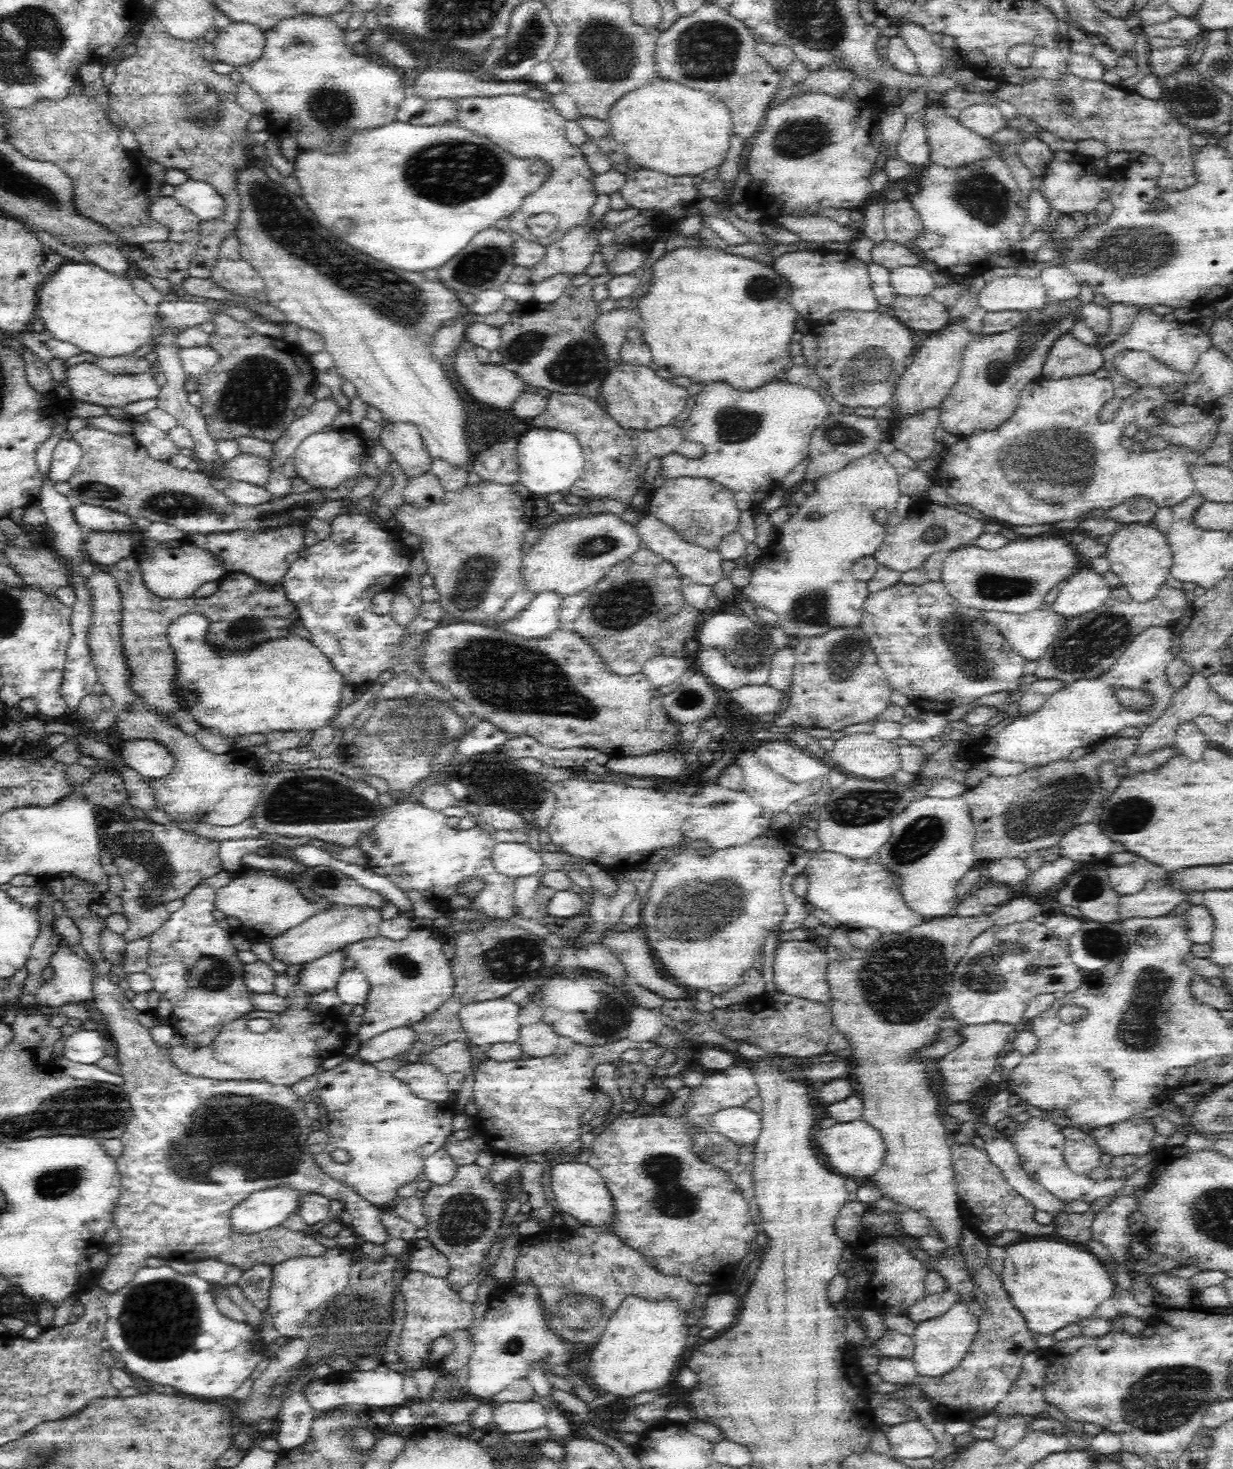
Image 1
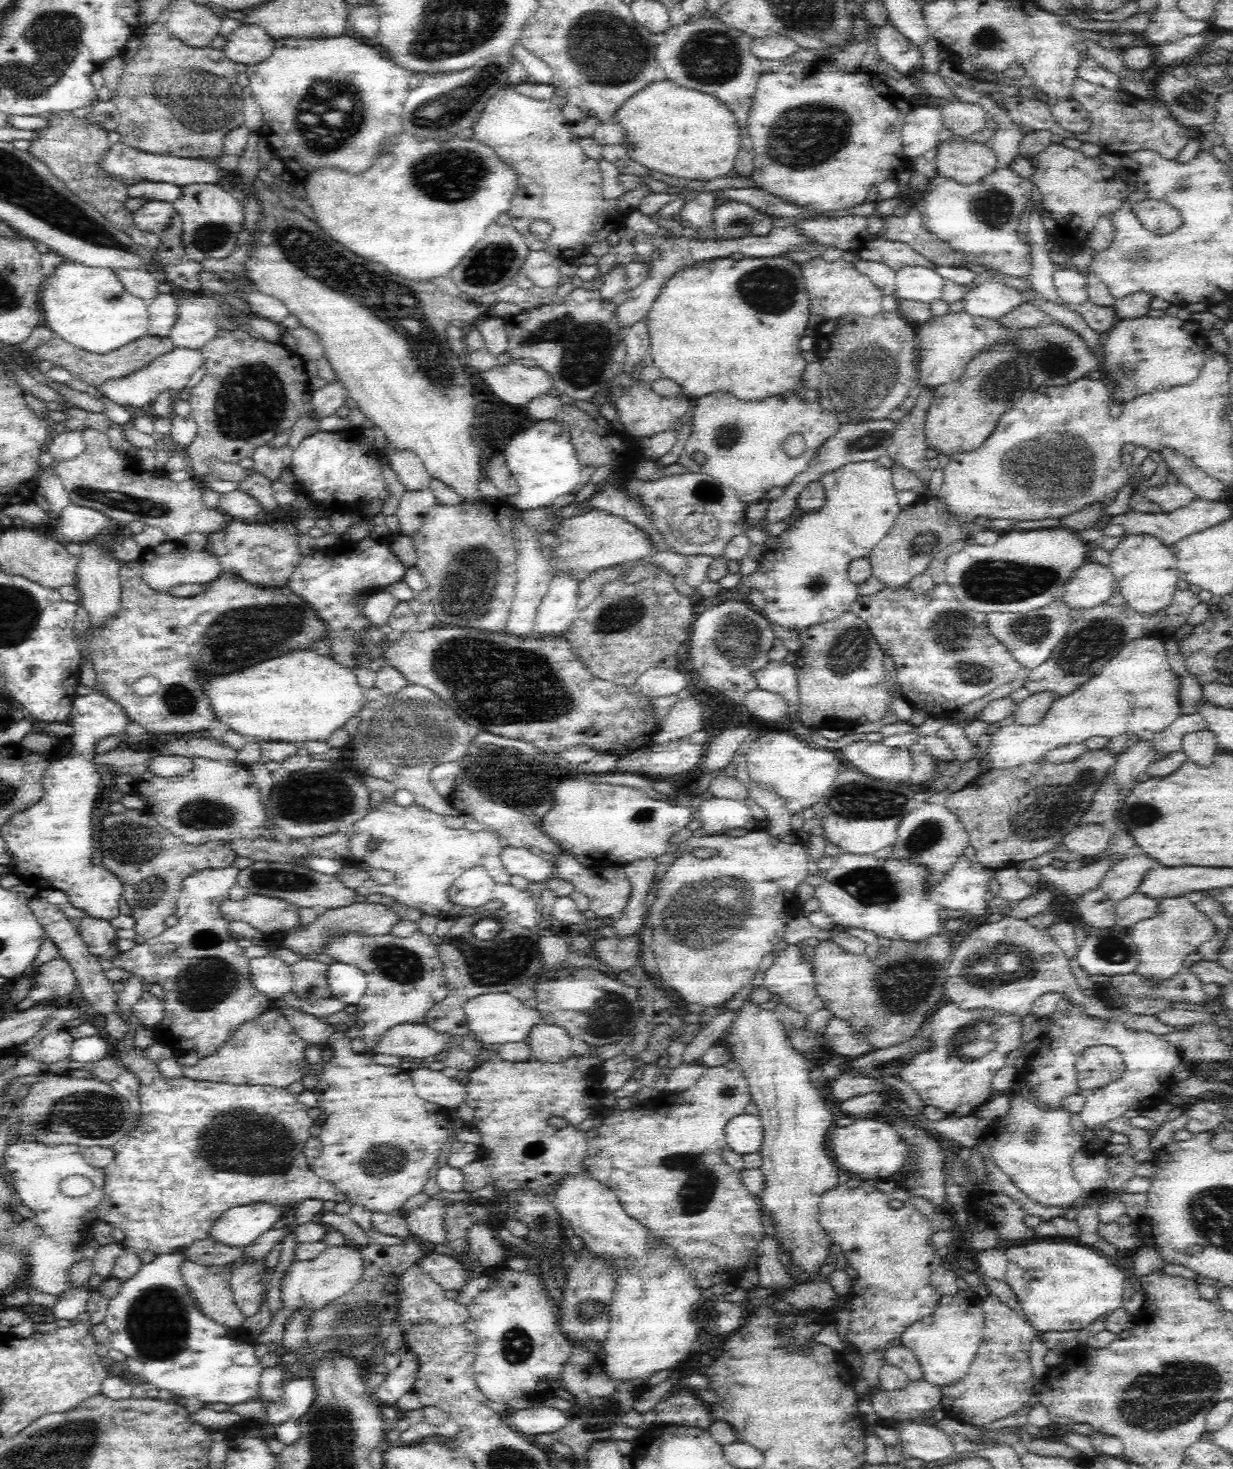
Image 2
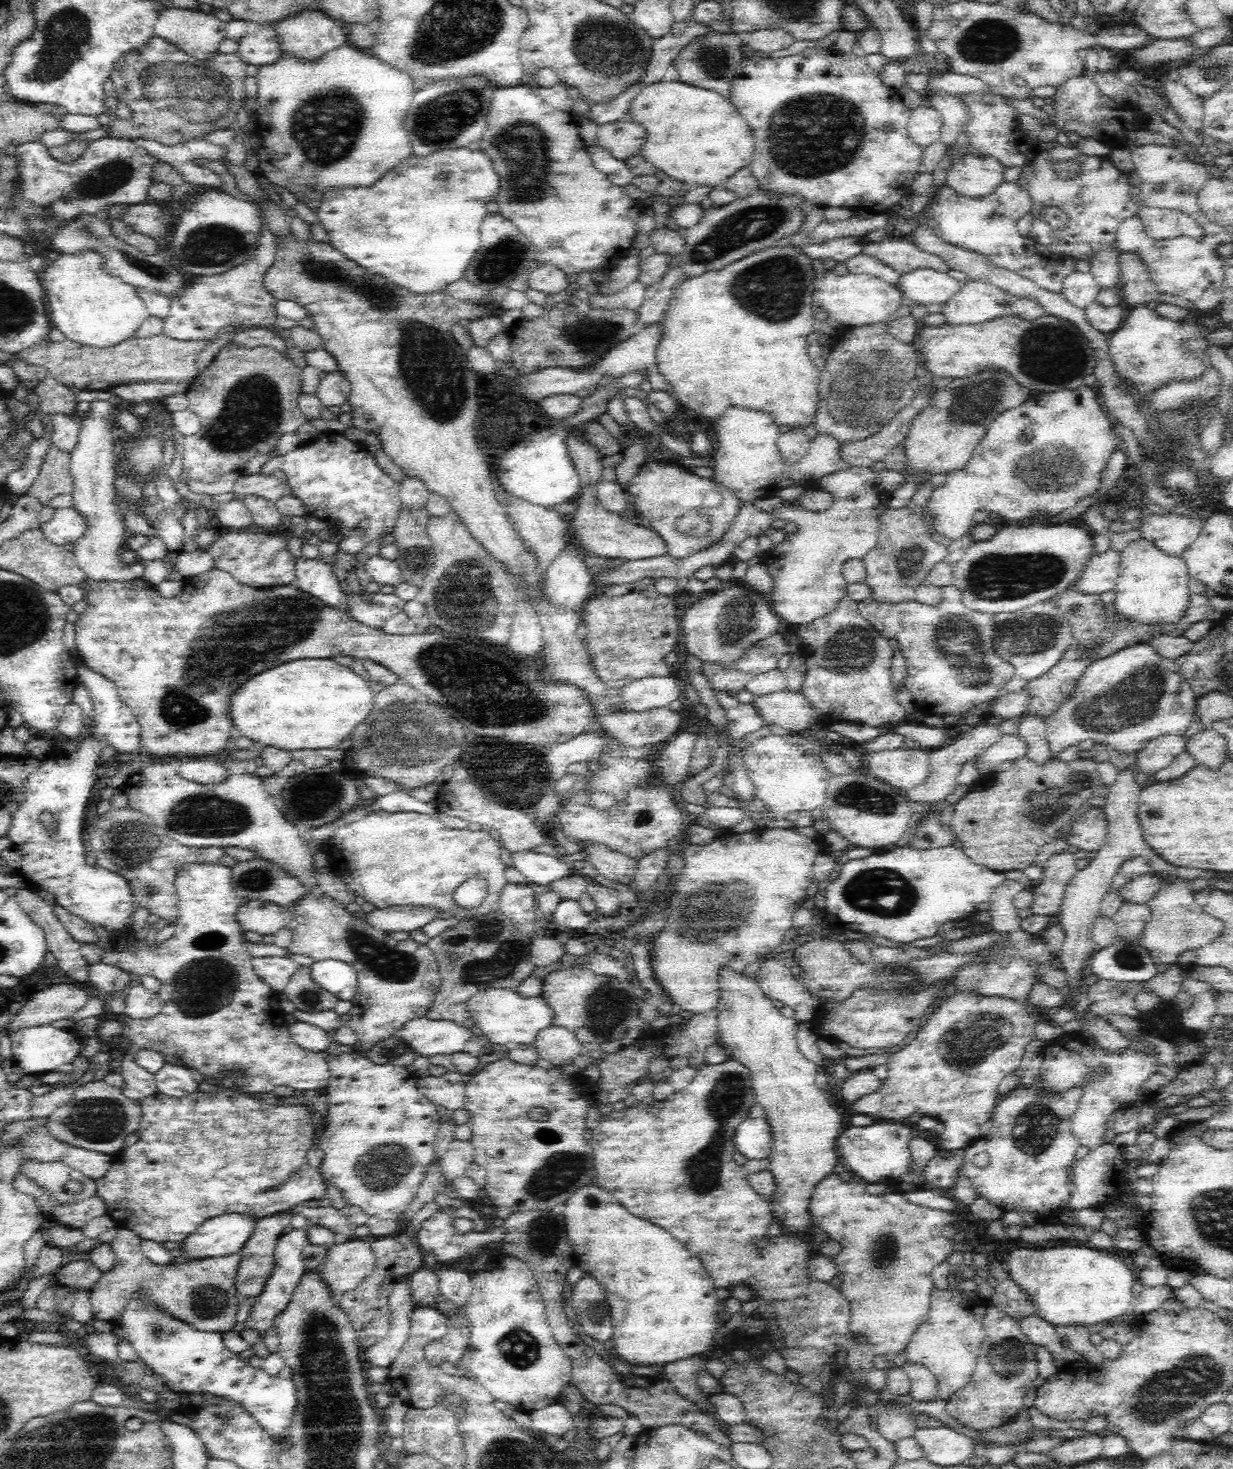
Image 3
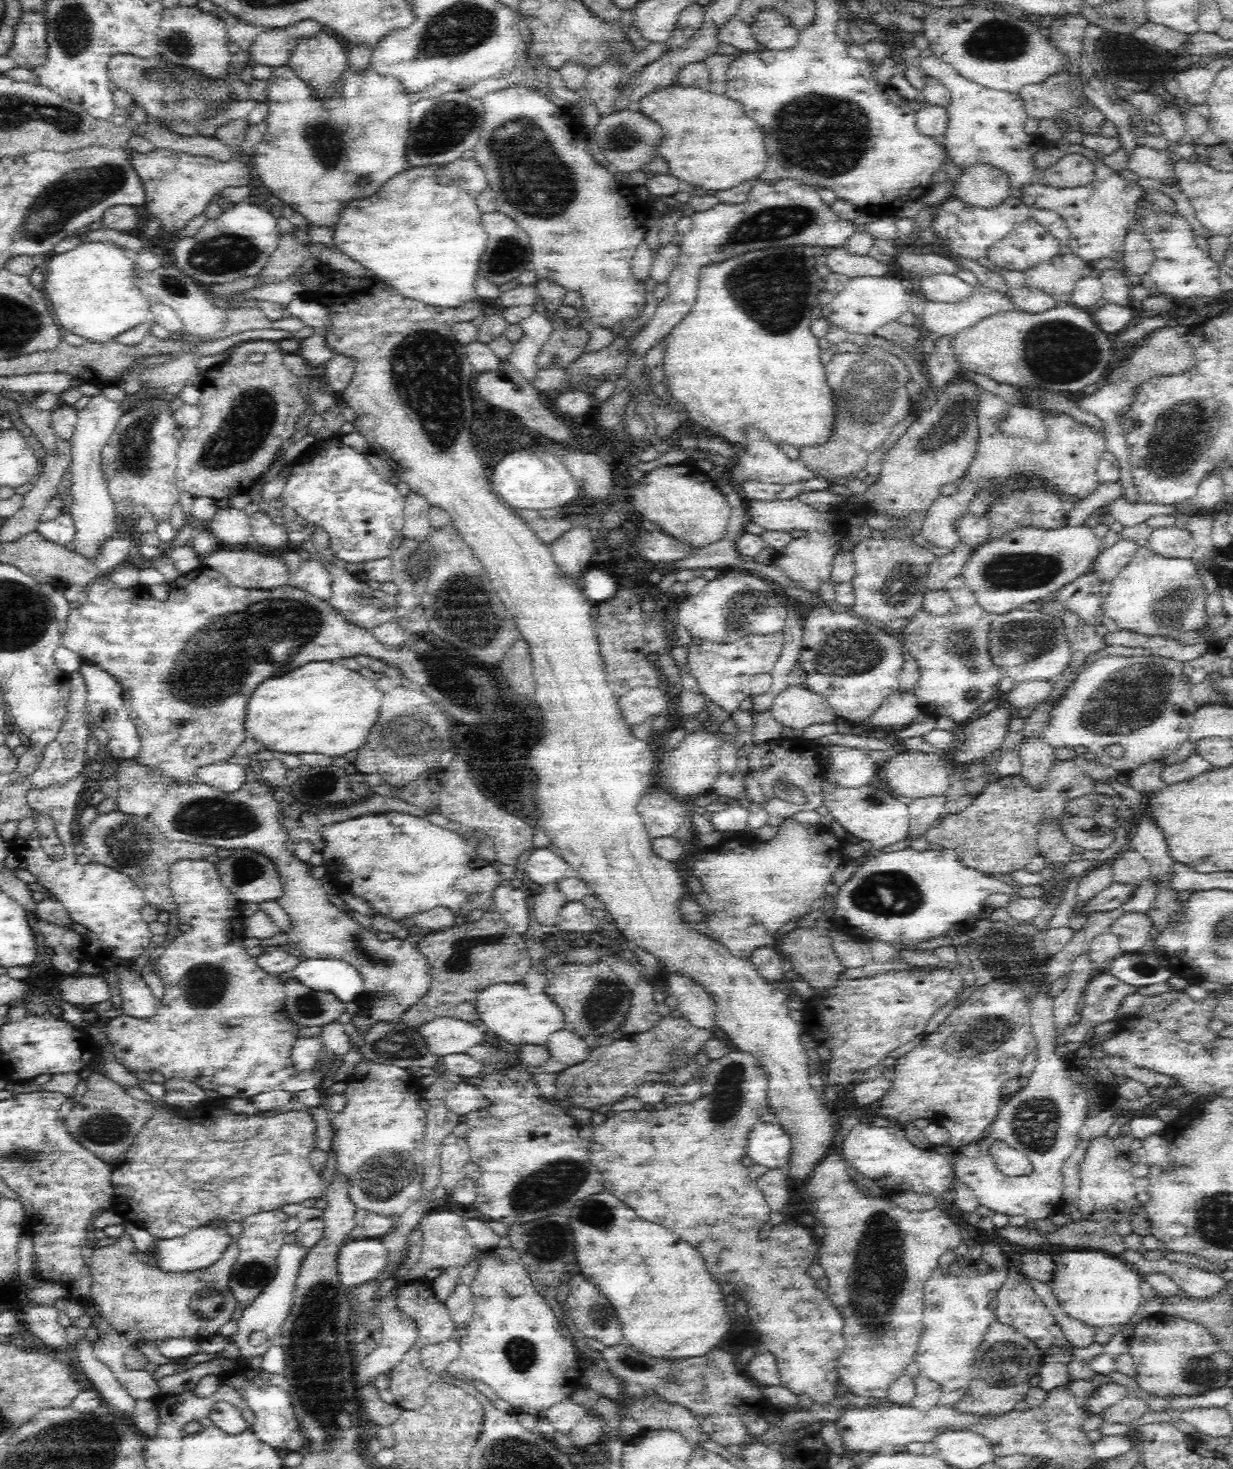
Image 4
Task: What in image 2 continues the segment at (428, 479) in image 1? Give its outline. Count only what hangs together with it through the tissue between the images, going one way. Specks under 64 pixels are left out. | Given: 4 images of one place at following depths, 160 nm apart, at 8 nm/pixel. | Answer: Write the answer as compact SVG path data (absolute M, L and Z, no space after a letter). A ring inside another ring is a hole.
M430 489L418 492L404 491L398 501L395 515L398 517L398 534L413 538L422 528L425 516L436 505L434 494Z

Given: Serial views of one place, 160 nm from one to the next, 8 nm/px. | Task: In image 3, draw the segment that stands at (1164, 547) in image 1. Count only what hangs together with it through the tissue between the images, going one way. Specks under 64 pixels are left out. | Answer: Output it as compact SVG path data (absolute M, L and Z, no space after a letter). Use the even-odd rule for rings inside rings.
M1142 538L1121 550L1119 573L1113 592L1116 613L1135 624L1178 624L1184 620L1192 594L1190 573L1183 557L1170 556Z

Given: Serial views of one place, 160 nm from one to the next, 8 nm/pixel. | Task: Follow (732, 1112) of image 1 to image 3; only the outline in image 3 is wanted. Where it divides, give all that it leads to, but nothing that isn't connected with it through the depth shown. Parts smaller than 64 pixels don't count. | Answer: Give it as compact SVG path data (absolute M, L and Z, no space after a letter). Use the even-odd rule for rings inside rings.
M746 1119L739 1124L735 1136L738 1152L747 1160L768 1159L772 1152L774 1136L766 1119Z

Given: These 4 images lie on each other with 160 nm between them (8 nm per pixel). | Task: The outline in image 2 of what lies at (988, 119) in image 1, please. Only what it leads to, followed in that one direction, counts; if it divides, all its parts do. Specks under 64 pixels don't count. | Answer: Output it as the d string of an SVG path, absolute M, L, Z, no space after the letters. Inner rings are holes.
M948 101L943 106L939 104L938 110L941 112L943 127L948 128L954 138L966 137L987 127L988 118L984 118L985 109L976 103Z

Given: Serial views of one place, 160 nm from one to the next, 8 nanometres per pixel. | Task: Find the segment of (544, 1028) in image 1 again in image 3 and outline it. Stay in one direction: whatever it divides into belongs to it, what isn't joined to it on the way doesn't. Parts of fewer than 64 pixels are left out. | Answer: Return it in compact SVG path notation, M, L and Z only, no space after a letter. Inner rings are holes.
M552 1025L538 1033L533 1047L544 1060L555 1067L566 1067L572 1064L576 1056L580 1056L582 1043L568 1029Z

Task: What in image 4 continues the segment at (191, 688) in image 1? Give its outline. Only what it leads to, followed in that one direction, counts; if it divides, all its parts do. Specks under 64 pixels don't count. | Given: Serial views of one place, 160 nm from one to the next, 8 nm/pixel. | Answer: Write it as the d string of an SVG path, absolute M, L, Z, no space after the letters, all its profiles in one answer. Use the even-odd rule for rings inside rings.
M318 661L310 664L304 664L304 666L300 666L300 668L292 670L292 672L286 672L283 675L272 678L272 680L266 680L264 684L260 684L260 686L258 686L258 690L254 691L254 694L252 694L252 698L250 698L247 706L245 736L249 739L258 741L264 749L275 751L278 756L285 754L324 754L324 756L344 756L344 754L348 754L348 752L359 751L362 746L368 742L370 732L372 732L372 728L376 726L379 720L381 712L381 696L382 693L375 687L374 681L364 677L362 674L359 674L358 671L345 668L344 665L340 665L336 661Z

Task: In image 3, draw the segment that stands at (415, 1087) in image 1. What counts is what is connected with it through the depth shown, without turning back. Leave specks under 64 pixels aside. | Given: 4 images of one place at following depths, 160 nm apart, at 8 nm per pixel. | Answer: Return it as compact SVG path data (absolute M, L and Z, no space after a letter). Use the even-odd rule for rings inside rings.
M418 1074L418 1091L434 1105L456 1111L465 1108L466 1086L463 1083L449 1083L444 1078Z

